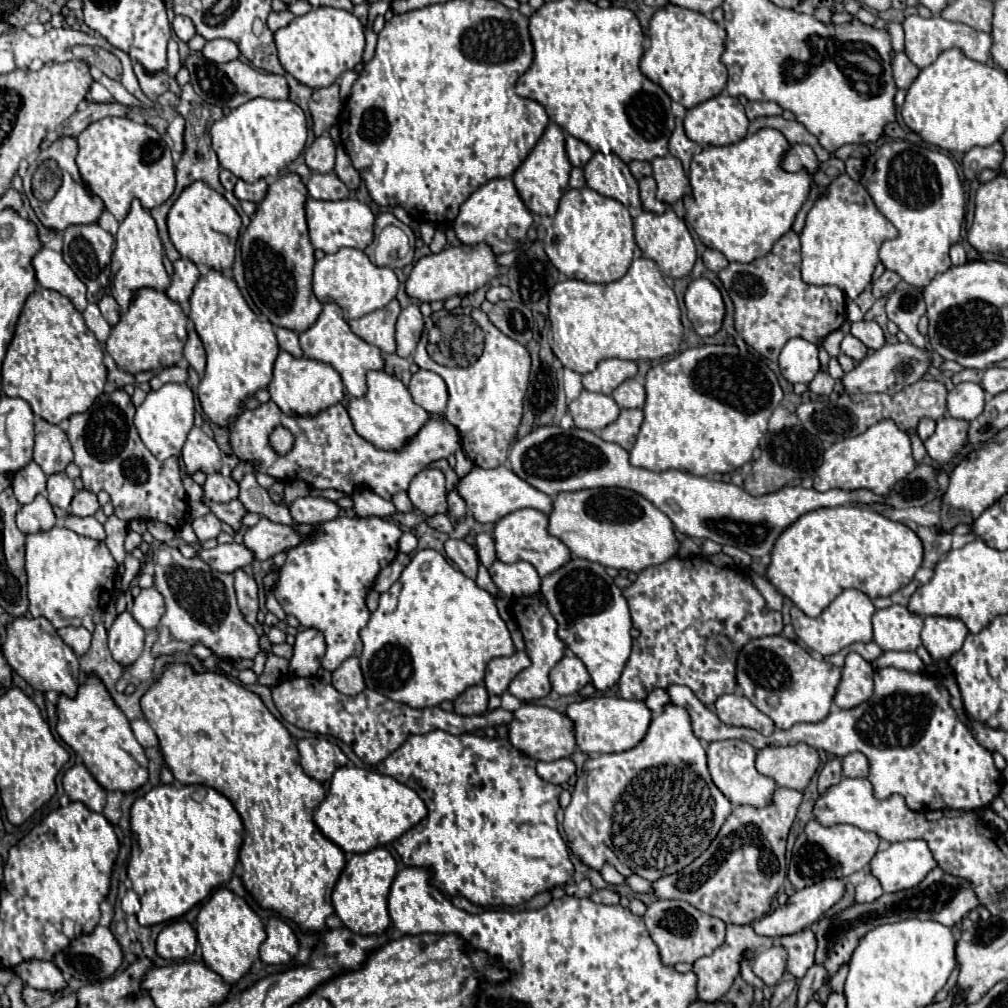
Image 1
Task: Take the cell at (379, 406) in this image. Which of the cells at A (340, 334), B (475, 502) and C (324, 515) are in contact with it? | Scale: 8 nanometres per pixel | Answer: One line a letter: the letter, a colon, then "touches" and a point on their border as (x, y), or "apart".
A: touches (366, 383)
B: apart
C: apart

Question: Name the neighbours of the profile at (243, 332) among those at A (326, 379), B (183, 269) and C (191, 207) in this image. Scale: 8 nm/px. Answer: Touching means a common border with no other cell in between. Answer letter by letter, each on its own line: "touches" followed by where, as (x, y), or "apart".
A: touches (272, 368)
B: touches (193, 288)
C: touches (218, 270)

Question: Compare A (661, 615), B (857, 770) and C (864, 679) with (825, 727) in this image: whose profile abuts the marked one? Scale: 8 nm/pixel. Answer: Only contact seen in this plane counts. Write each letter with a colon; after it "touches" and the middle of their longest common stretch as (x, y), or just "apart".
A: touches (690, 690)
B: touches (864, 756)
C: touches (861, 702)

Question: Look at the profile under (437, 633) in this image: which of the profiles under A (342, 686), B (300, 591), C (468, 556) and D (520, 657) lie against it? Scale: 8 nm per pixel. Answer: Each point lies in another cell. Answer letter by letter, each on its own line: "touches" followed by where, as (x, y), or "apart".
A: touches (362, 673)
B: touches (359, 634)
C: touches (458, 567)
D: touches (493, 658)

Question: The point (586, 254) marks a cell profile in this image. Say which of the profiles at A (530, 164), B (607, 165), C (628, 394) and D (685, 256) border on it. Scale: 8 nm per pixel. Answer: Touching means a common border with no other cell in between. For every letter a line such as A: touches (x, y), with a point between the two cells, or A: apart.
A: touches (558, 203)
B: touches (607, 196)
C: apart
D: touches (634, 237)

